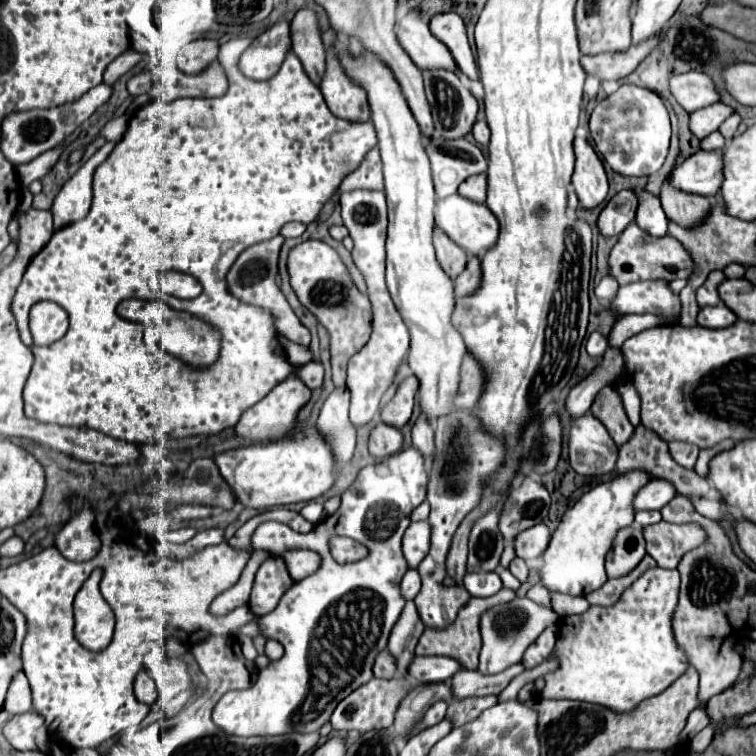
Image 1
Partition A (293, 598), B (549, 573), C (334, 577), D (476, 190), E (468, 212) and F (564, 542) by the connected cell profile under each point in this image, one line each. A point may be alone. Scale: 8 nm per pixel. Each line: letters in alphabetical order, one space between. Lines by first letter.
A C
B F
D
E

